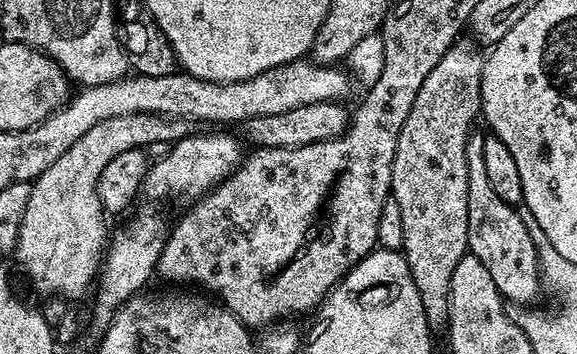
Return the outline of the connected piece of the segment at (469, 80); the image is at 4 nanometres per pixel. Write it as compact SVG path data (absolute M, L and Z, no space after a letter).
M462 43L455 44L443 55L440 63L432 67L428 79L420 87L416 95L416 103L412 103L412 111L408 111L408 119L404 119L404 127L400 131L400 139L396 143L396 155L392 163L392 183L390 191L400 207L400 219L404 222L404 243L401 252L406 258L412 283L416 283L416 291L420 291L420 303L424 303L424 315L430 324L431 330L445 330L450 323L450 288L452 287L452 271L456 271L456 263L460 263L462 257L468 253L468 167L466 166L466 142L471 136L470 124L482 112L482 62L483 54L477 53L474 49L465 49Z

